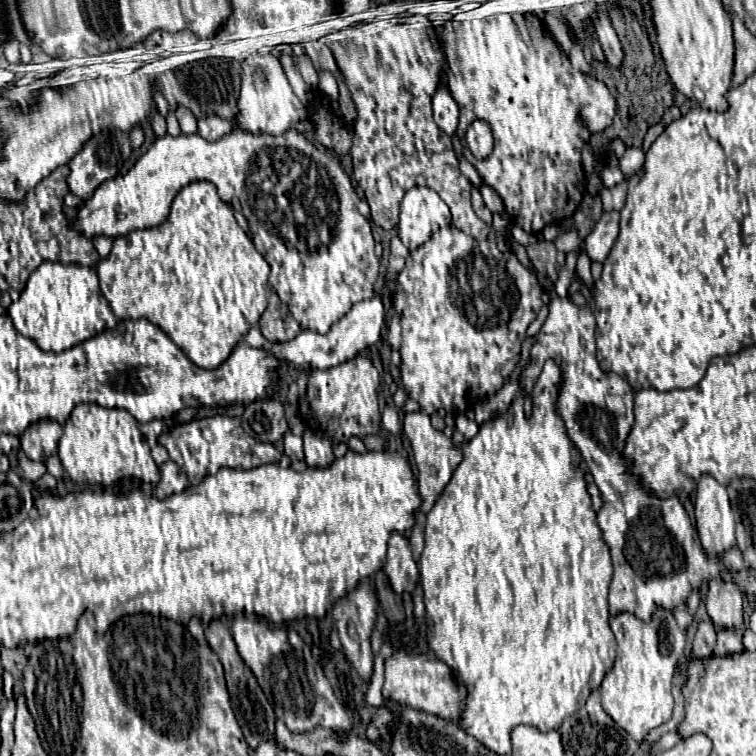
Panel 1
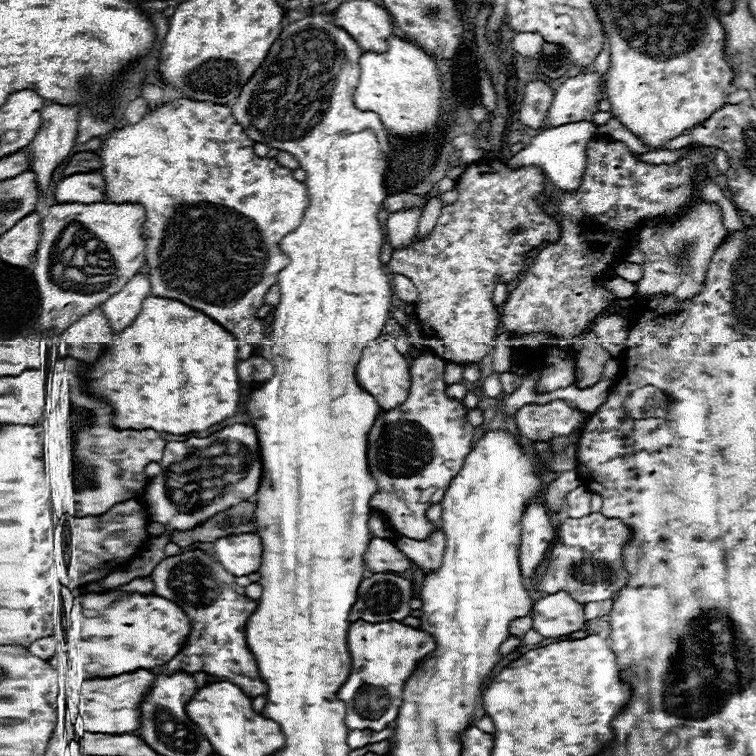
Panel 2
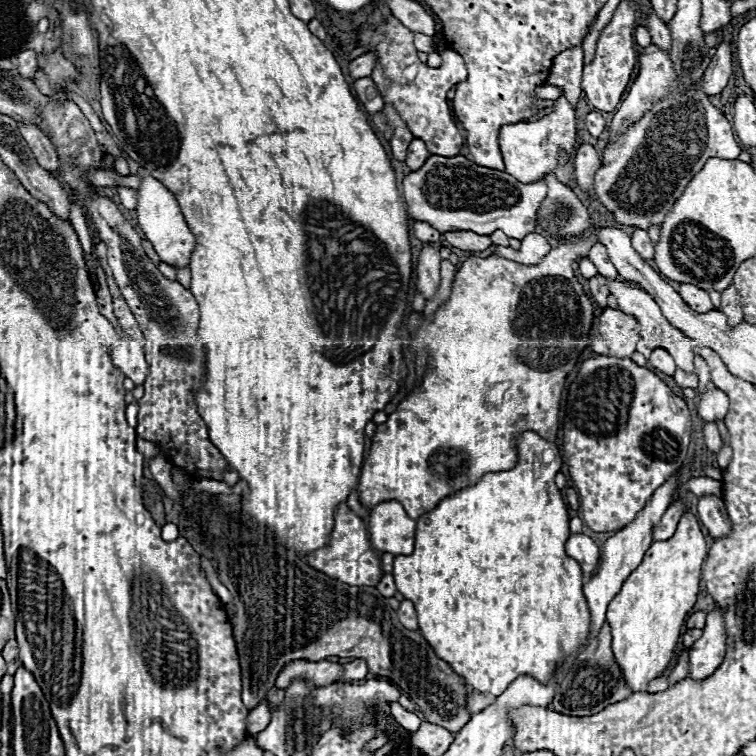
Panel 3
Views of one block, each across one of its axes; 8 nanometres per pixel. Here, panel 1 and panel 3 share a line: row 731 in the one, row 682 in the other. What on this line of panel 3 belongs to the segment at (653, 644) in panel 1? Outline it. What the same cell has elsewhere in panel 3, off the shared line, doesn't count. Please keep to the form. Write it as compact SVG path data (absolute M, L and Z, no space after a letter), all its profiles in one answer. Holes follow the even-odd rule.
M686 512L672 538L654 542L642 564L624 580L620 592L608 604L606 622L612 630L612 652L622 678L632 692L646 692L648 684L670 664L680 628L696 602L700 590L700 566L708 554L704 534L694 514Z

